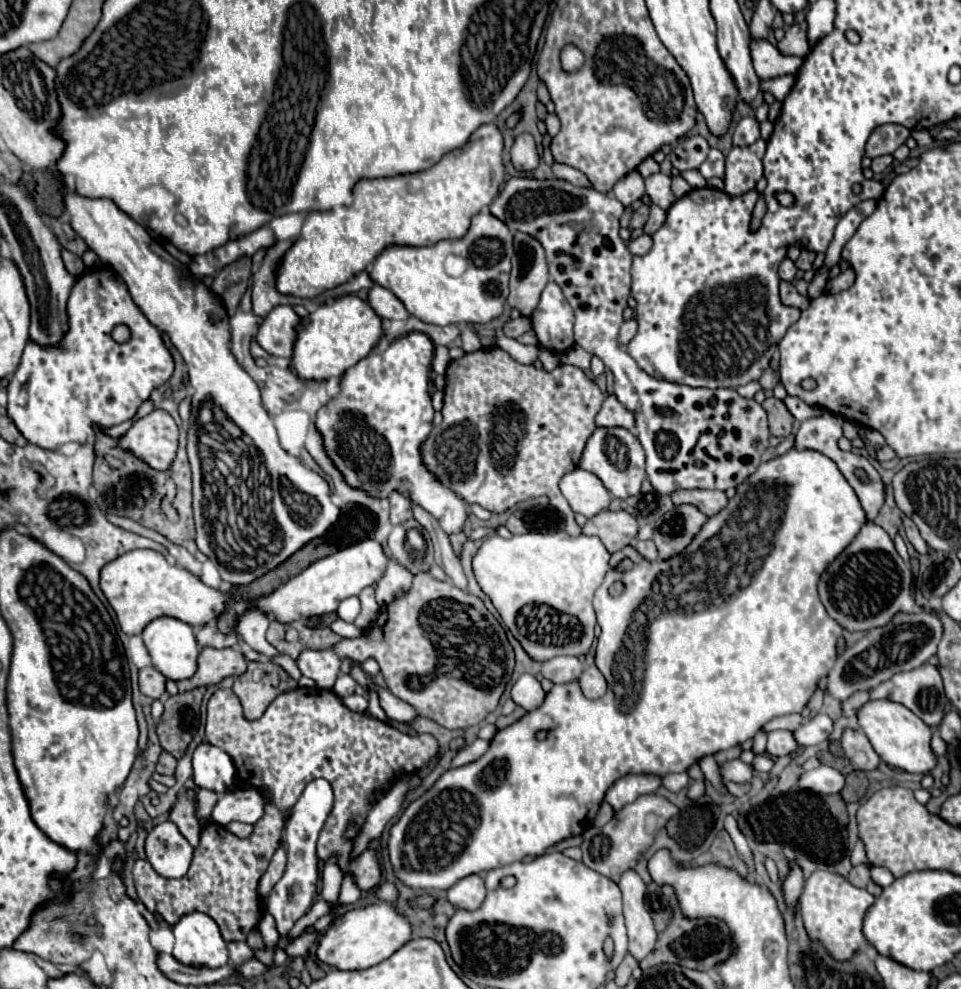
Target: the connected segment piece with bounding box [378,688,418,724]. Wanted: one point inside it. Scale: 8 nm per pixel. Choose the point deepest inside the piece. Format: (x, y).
(397, 709)

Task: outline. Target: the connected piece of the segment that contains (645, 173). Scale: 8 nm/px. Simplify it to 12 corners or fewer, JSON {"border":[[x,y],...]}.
{"border":[[650,156],[636,170],[642,178],[660,172],[658,162]]}

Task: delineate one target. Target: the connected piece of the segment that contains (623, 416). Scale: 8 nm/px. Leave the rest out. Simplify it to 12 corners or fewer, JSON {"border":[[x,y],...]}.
{"border":[[606,396],[596,426],[620,426],[634,432],[634,416]]}

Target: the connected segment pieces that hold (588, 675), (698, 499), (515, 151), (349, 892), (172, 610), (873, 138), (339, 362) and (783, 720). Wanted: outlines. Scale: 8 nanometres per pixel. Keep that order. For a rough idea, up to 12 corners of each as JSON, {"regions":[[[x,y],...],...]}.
{"regions":[[[596,666],[580,674],[580,688],[586,698],[606,694],[606,678]],[[718,490],[674,492],[676,506],[694,504],[702,514],[716,516],[728,498]],[[516,136],[510,156],[518,172],[538,166],[534,136]],[[346,872],[338,904],[352,904],[360,898],[360,890]],[[160,552],[102,568],[124,634],[216,622],[230,596]],[[900,124],[878,126],[866,156],[894,154],[910,136]],[[354,294],[300,322],[292,368],[342,376],[372,352],[382,318]],[[786,714],[770,720],[764,730],[796,730],[800,714]]]}

